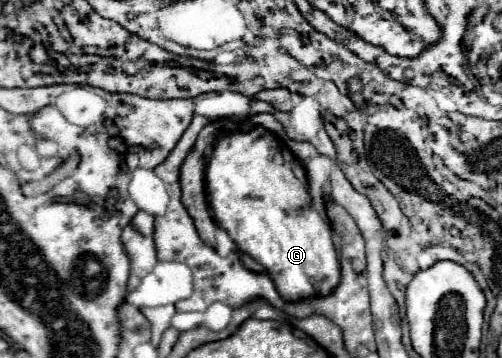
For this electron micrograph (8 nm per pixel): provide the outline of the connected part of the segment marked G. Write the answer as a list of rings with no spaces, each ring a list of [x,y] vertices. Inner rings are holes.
[[[264,127],[250,131],[232,131],[218,139],[206,167],[206,191],[210,209],[218,225],[232,237],[232,241],[266,267],[276,283],[276,289],[286,301],[298,301],[310,295],[330,295],[340,281],[340,261],[332,241],[330,223],[318,215],[310,205],[310,195],[304,183],[294,175],[292,167],[282,159],[278,139]]]

